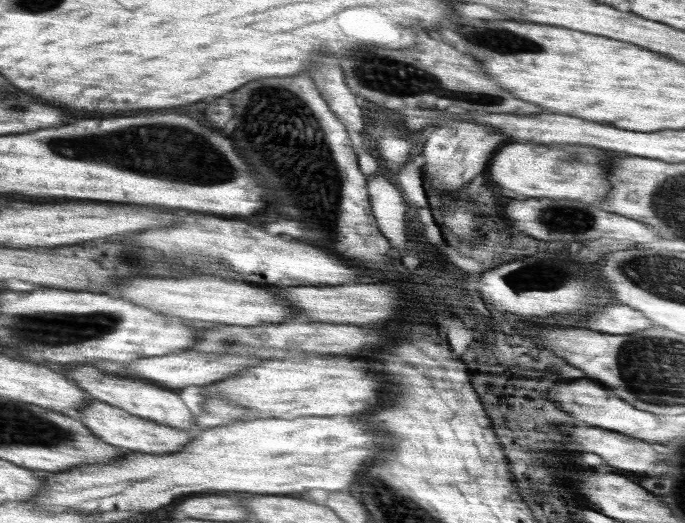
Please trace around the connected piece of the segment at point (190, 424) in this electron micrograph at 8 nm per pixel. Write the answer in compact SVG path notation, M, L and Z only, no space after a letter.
M90 364L70 368L70 378L72 378L80 388L84 388L90 396L94 396L94 400L108 402L108 404L118 406L118 408L134 414L134 416L150 418L151 421L156 421L157 423L162 423L174 428L186 431L196 429L196 418L194 418L190 409L186 407L180 395L172 392L172 390L158 388L158 386L146 384L146 382L136 380L136 378L122 378L122 376L116 376L116 374L108 374L108 372L102 372L102 370L98 370L96 366L90 366Z

